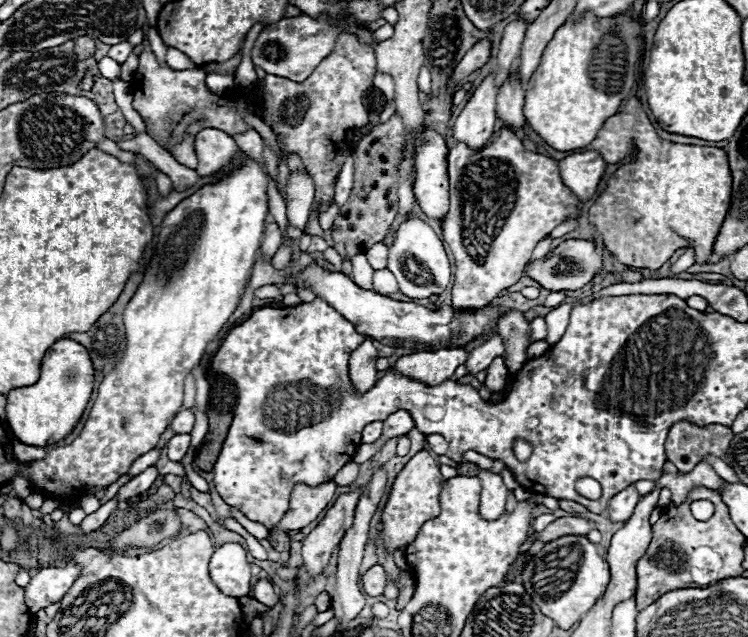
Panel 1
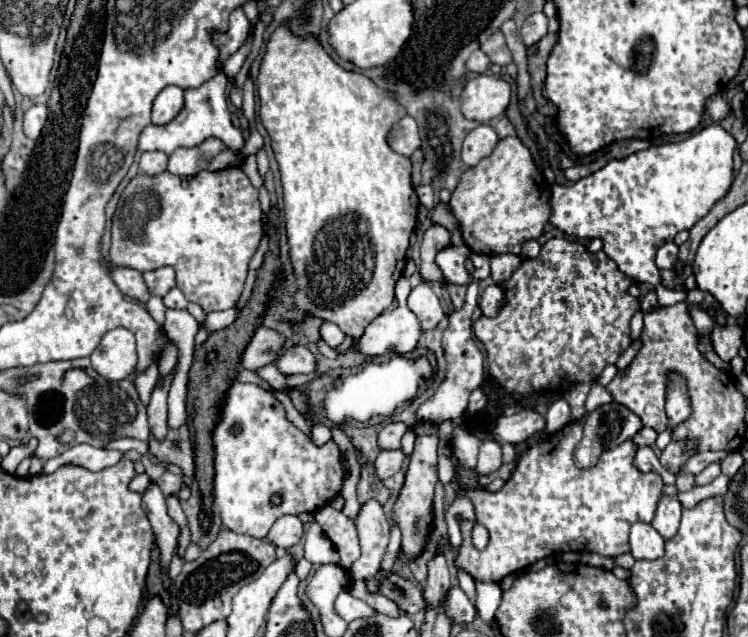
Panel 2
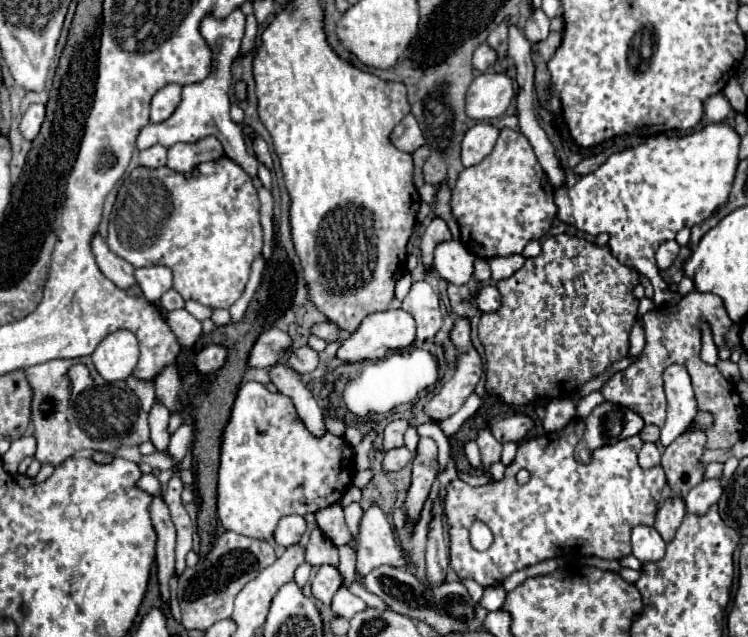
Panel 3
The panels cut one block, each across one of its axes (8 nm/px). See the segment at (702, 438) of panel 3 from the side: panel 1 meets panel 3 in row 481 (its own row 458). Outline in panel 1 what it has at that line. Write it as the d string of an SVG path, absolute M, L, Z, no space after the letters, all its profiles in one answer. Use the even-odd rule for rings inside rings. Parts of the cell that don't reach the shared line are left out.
M678 422L672 426L668 438L666 438L666 458L682 472L690 472L704 456L712 454L722 458L730 446L732 430L728 426L696 426L690 422Z

